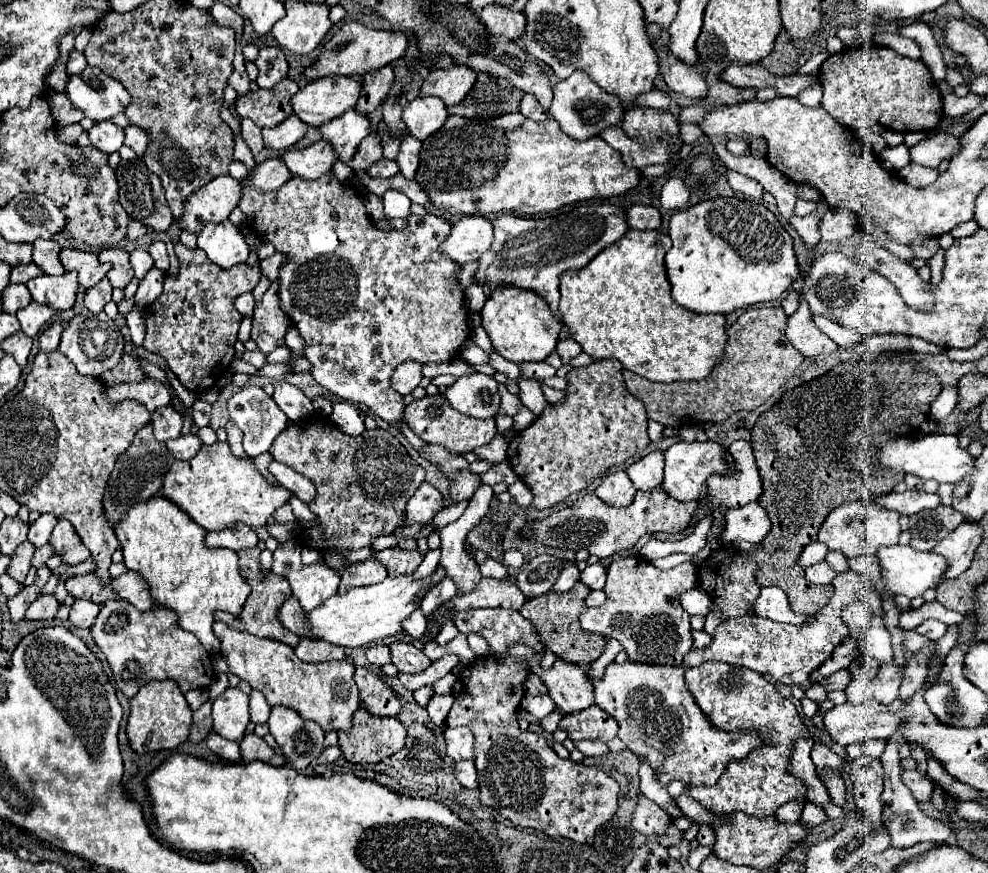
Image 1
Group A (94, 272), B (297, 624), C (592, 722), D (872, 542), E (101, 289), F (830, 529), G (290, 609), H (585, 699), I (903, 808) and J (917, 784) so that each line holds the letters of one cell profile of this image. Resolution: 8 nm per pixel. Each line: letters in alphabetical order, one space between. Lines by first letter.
A
B G
C
D F
E
H
I
J

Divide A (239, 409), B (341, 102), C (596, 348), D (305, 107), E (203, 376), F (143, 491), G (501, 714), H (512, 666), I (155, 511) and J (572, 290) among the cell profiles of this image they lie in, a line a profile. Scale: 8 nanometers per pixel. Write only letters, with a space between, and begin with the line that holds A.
A
B D
C J
E
F
G H
I

